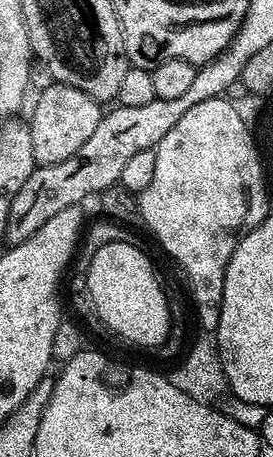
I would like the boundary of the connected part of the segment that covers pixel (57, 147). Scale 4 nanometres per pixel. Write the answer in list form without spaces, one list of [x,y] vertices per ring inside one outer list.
[[[55,84],[37,95],[38,103],[34,106],[34,115],[28,118],[32,132],[32,152],[37,165],[47,166],[60,160],[68,160],[78,153],[80,144],[96,132],[104,113],[103,107],[92,96],[80,92],[71,86]]]

